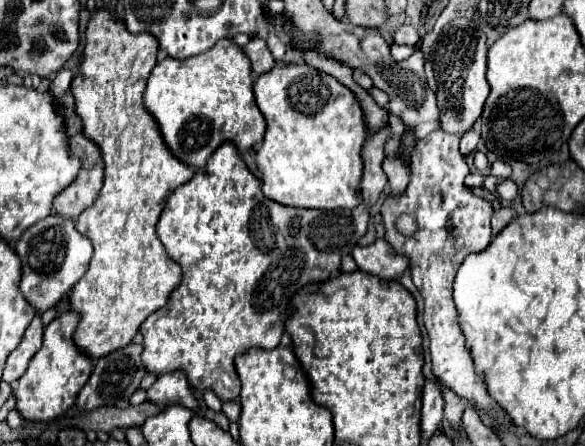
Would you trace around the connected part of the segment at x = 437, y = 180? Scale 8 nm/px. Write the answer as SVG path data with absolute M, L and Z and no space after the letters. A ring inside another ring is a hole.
M443 130L431 132L427 138L419 140L411 154L411 174L407 190L399 196L387 196L381 206L385 222L385 240L411 262L411 278L425 300L425 328L431 340L431 360L433 374L447 384L451 392L467 400L471 406L485 410L499 428L511 428L509 416L491 400L483 380L479 378L471 350L465 344L463 330L459 328L459 312L453 302L453 278L459 264L471 252L481 252L491 242L491 214L493 208L485 198L479 198L467 190L463 184L465 176L471 172L467 160L459 152L459 138ZM409 214L417 220L417 232L405 236L397 230L397 220Z

